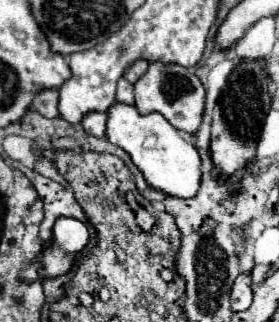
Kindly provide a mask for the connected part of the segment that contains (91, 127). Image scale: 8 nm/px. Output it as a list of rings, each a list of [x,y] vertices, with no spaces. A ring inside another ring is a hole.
[[[90,112],[84,116],[82,126],[92,136],[104,136],[106,134],[106,114],[104,112]]]

